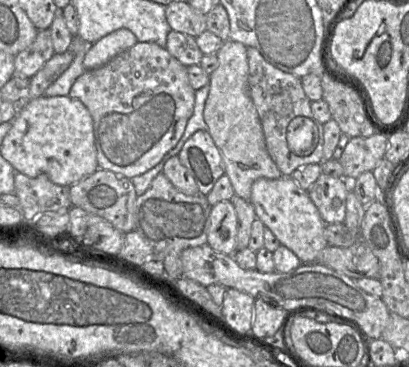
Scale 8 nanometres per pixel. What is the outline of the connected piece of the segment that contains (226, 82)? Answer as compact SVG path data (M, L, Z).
M226 40L216 52L218 67L210 74L210 89L203 117L209 134L221 152L225 174L231 181L235 195L250 201L252 185L257 179L278 179L282 173L267 151L261 121L249 94L246 50L244 44Z

